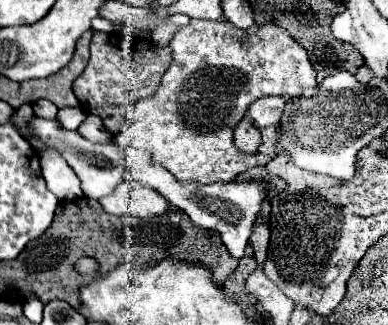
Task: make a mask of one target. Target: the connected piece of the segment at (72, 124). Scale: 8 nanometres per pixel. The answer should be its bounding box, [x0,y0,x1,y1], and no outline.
[55,106,87,131]

